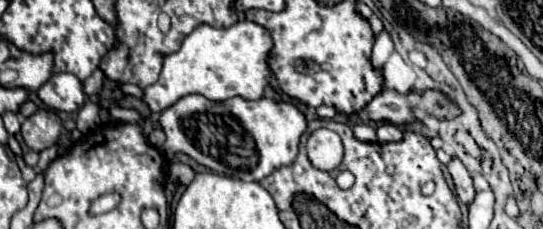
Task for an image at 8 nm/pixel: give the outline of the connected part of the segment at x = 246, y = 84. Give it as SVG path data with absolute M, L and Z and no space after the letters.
M242 20L224 30L202 24L184 38L180 50L164 58L160 78L156 84L144 88L142 102L148 104L150 112L164 112L168 106L174 106L188 94L202 94L214 102L224 102L234 96L244 100L260 100L270 80L270 48L272 38L268 30L256 22Z

